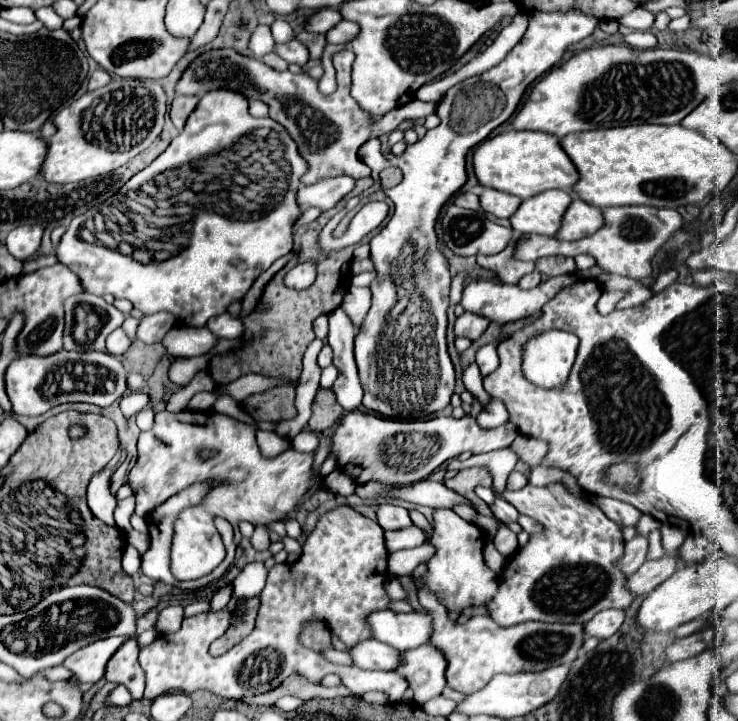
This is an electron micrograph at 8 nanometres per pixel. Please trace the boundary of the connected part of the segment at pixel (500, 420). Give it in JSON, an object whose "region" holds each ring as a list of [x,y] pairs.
{"region":[[[492,399],[492,403],[480,411],[476,421],[482,429],[496,429],[508,421],[508,411],[502,403],[498,403],[498,399]]]}

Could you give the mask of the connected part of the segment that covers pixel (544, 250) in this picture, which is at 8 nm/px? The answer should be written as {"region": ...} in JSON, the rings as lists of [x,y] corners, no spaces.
{"region":[[[644,205],[606,207],[602,209],[602,215],[604,215],[604,225],[594,235],[584,237],[580,241],[558,243],[554,237],[522,235],[516,255],[518,259],[524,259],[524,261],[536,261],[548,255],[576,257],[580,253],[588,253],[608,273],[620,273],[632,279],[644,279],[652,273],[650,261],[656,255],[656,251],[670,239],[674,231],[682,227],[682,217],[676,209],[656,209],[656,207],[644,207]]]}

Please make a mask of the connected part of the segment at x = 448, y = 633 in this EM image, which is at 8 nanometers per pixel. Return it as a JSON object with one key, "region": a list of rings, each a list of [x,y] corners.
{"region":[[[418,593],[418,599],[432,617],[432,635],[428,643],[446,657],[446,683],[460,693],[472,693],[484,687],[484,683],[498,673],[534,673],[572,663],[584,641],[582,625],[526,621],[512,627],[500,627],[486,613],[474,615],[468,623],[458,625],[446,617],[446,609],[432,597],[432,593]]]}

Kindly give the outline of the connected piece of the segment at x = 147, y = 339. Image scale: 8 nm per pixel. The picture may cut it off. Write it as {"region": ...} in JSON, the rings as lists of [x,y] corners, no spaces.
{"region":[[[154,313],[140,319],[136,337],[144,343],[156,343],[162,341],[164,335],[174,327],[174,319],[168,313]]]}

